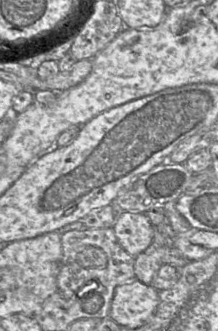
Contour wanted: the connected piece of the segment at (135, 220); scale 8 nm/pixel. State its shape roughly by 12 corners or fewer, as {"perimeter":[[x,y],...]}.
{"perimeter":[[119,212],[113,229],[133,257],[154,240],[145,213]]}

